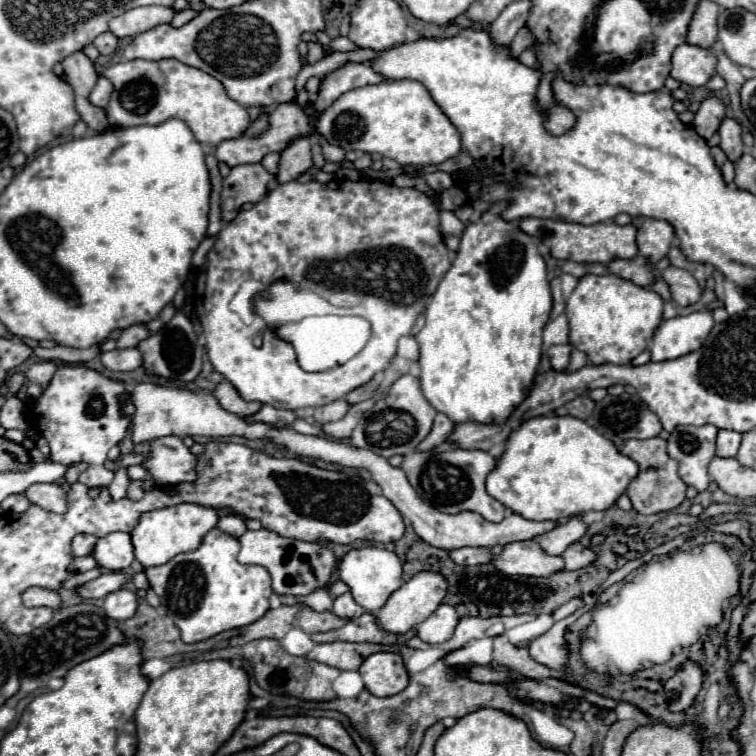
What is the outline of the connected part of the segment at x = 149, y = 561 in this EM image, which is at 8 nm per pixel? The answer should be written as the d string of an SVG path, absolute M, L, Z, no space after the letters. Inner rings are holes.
M180 503L180 505L166 507L166 509L142 513L142 517L138 519L138 525L130 531L132 545L134 545L134 557L144 567L164 565L178 553L198 549L198 545L202 543L202 537L212 527L216 527L216 523L218 523L218 513L212 507L204 507L196 503Z

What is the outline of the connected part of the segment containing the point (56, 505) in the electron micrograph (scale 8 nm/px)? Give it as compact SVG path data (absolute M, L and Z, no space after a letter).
M36 483L30 489L26 489L26 497L46 509L46 511L54 511L54 513L64 513L68 509L68 501L66 501L66 491L58 485L58 483Z

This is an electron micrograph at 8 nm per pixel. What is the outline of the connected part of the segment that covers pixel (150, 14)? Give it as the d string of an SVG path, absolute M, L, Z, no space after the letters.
M136 7L110 21L110 31L116 37L134 37L160 23L170 23L174 9L168 7Z

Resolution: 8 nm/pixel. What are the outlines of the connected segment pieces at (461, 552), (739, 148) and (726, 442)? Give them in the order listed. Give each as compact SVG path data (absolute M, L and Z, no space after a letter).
M482 547L454 549L454 551L450 551L450 557L458 565L482 565L482 563L492 563L492 559L494 559L490 549L482 549Z
M724 119L720 129L720 149L726 153L726 157L736 163L744 155L744 143L742 143L742 129L736 119Z
M718 431L718 441L716 441L716 455L718 457L736 457L738 453L738 447L740 447L740 441L742 441L742 435L736 433L736 431Z

